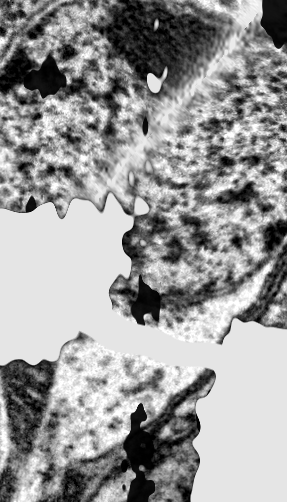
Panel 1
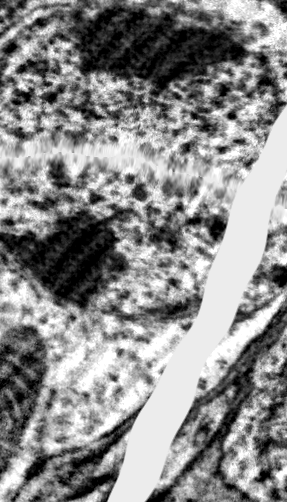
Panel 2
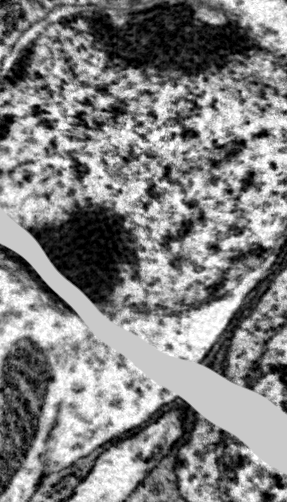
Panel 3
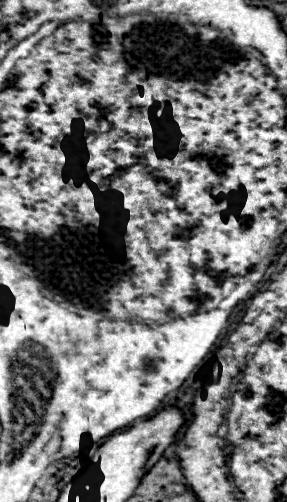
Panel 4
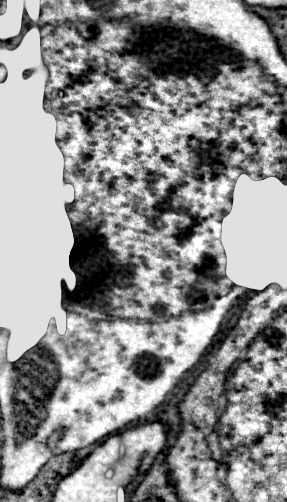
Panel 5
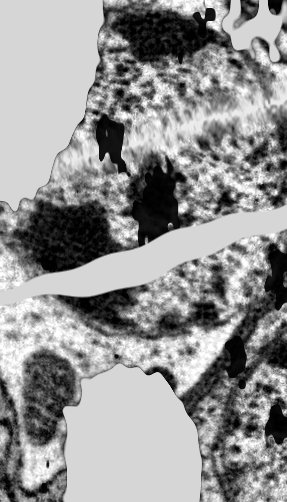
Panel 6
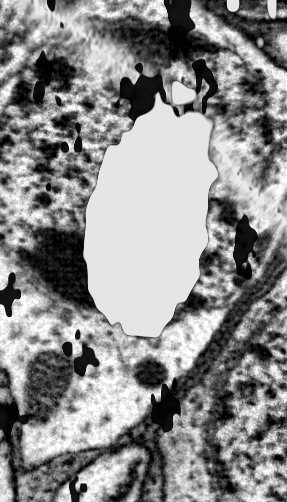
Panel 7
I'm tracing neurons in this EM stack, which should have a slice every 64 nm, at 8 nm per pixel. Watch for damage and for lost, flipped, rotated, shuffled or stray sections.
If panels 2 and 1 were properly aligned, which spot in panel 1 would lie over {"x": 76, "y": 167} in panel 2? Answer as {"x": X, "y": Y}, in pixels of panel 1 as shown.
{"x": 86, "y": 170}

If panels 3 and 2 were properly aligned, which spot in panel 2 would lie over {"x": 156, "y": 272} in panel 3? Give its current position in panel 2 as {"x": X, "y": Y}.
{"x": 143, "y": 276}

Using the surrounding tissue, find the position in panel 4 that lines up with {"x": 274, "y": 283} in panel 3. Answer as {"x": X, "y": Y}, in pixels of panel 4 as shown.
{"x": 264, "y": 299}

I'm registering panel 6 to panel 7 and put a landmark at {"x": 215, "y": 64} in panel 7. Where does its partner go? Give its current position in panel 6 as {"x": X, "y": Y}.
{"x": 210, "y": 55}

